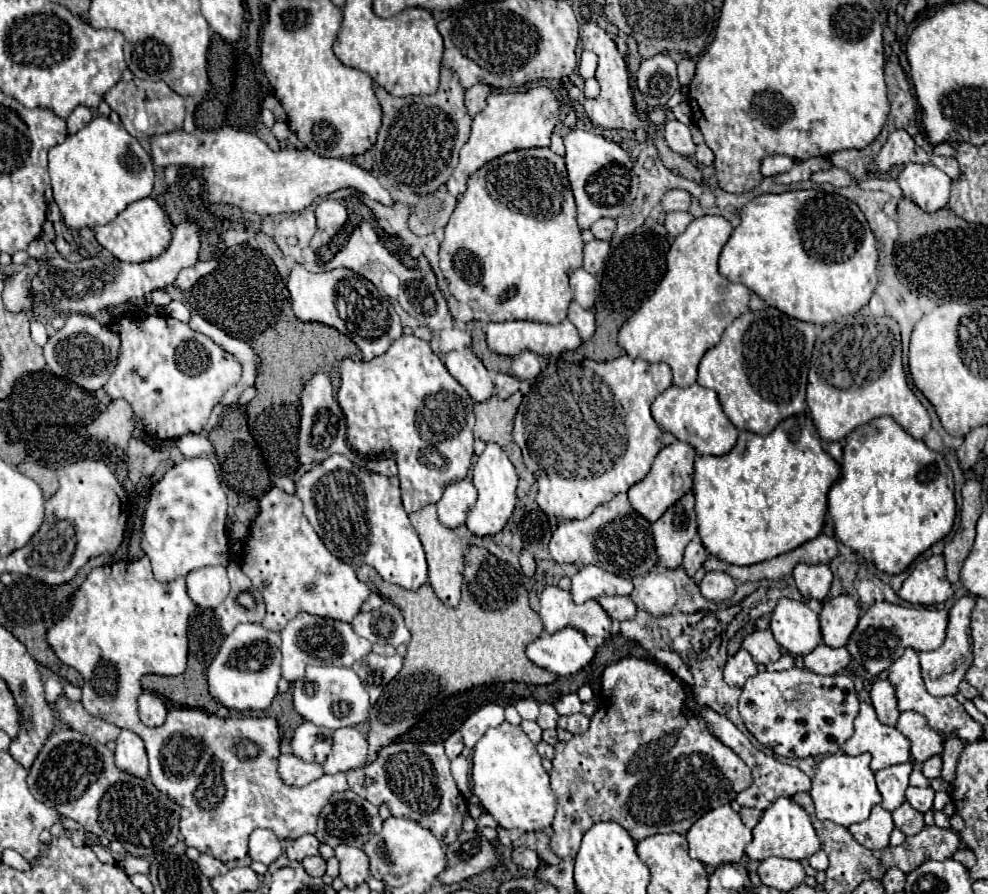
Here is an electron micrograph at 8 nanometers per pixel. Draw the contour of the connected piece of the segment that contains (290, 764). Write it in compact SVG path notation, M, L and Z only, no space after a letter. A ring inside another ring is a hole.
M280 755L278 775L290 787L304 787L312 783L314 779L322 777L324 771L322 771L322 765L318 763L304 763L302 759L296 759L294 755Z

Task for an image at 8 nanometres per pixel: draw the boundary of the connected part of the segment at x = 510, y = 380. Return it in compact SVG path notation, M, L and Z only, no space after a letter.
M494 373L494 393L500 399L508 399L514 391L518 391L518 385L520 381L516 377L506 375L506 373Z

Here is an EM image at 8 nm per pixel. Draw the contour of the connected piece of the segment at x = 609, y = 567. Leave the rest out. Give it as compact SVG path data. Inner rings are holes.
M626 493L616 495L612 501L598 505L592 515L582 521L564 521L552 533L550 555L556 563L574 565L598 565L608 573L622 575L624 579L634 579L646 575L658 563L654 537L650 523L632 509Z

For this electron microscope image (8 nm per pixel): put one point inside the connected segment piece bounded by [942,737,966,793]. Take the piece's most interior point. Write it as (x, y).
(953, 746)

